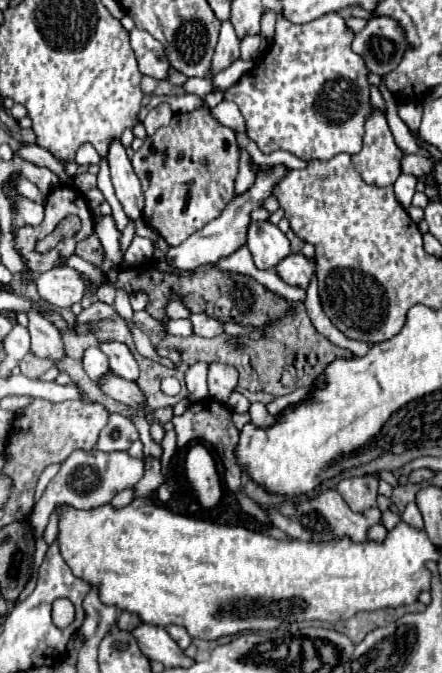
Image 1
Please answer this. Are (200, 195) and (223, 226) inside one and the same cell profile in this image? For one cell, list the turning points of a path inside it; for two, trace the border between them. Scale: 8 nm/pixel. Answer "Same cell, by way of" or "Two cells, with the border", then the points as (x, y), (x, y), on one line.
Two cells, with the border (170, 247), (183, 244), (183, 242), (187, 241), (187, 238), (190, 238), (195, 232), (199, 232), (211, 220), (218, 218), (224, 207), (236, 195)

